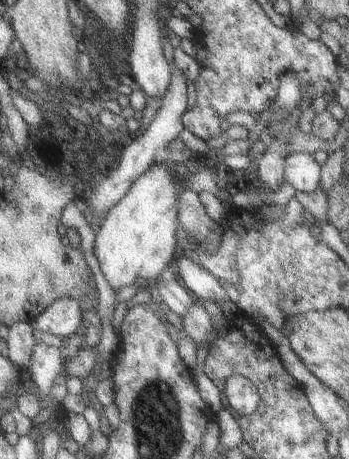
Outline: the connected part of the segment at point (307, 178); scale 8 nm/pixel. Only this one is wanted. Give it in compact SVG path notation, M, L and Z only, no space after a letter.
M289 153L283 181L291 184L296 191L313 192L320 185L322 171L323 167L311 153Z

